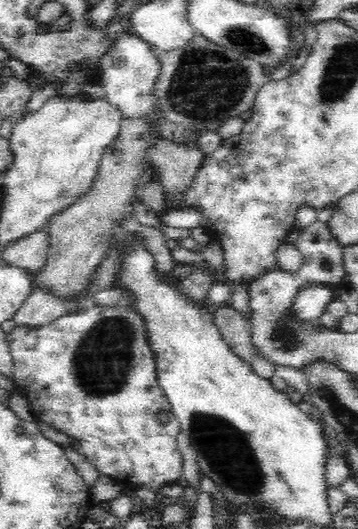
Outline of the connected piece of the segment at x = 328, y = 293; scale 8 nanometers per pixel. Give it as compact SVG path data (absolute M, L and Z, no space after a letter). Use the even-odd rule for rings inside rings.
M322 284L303 287L295 294L290 313L296 319L314 320L320 317L334 297L334 286Z

